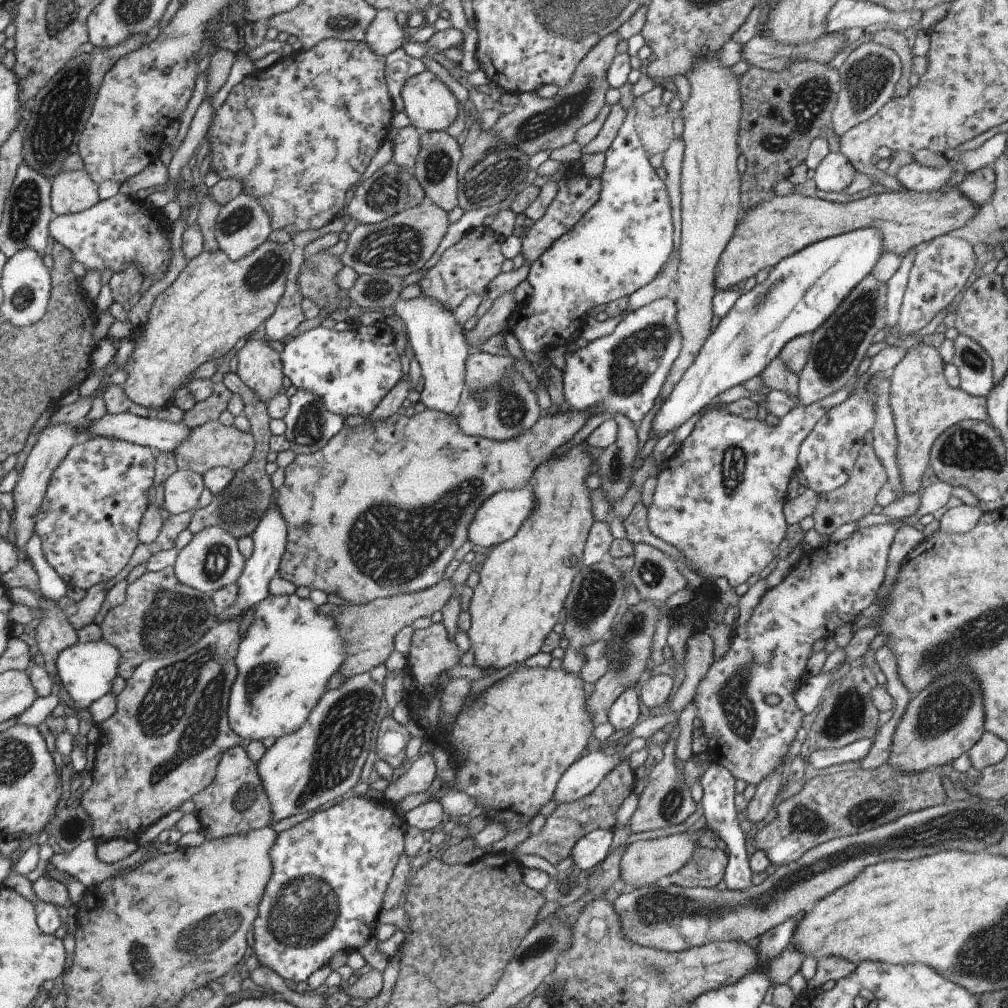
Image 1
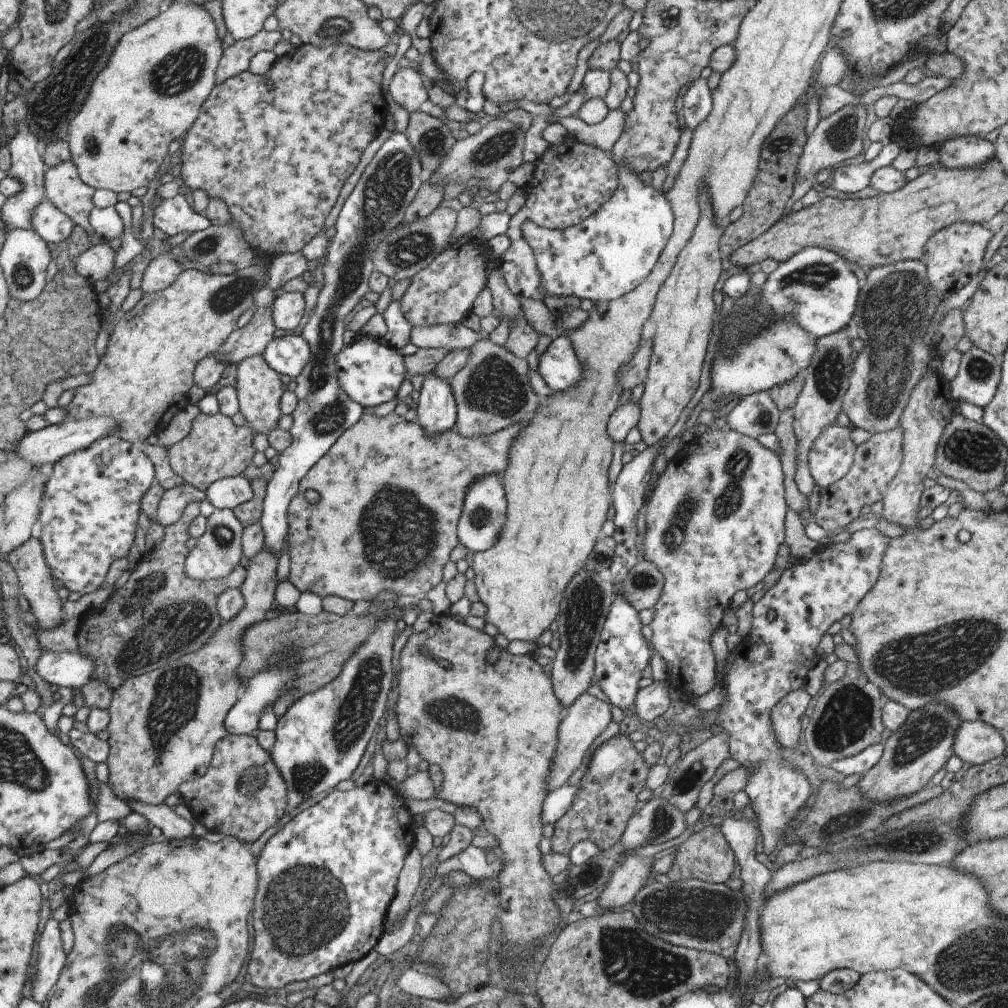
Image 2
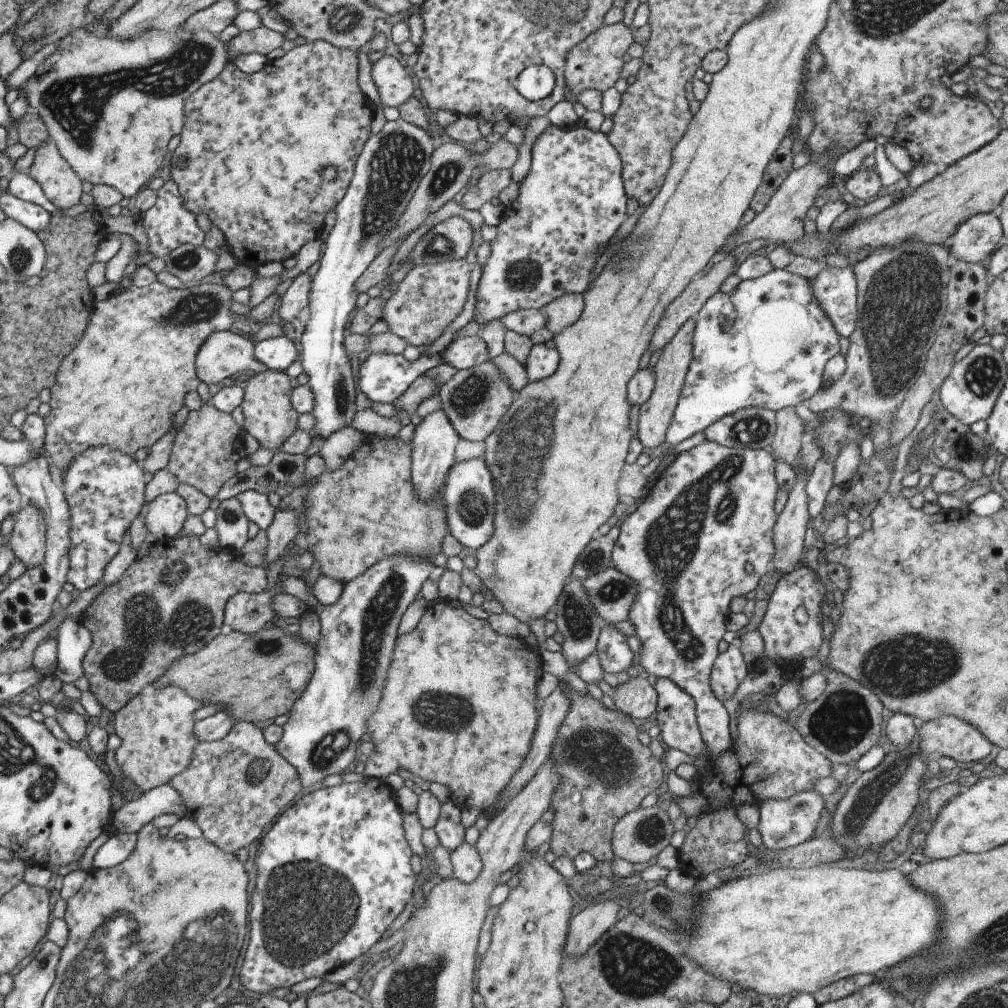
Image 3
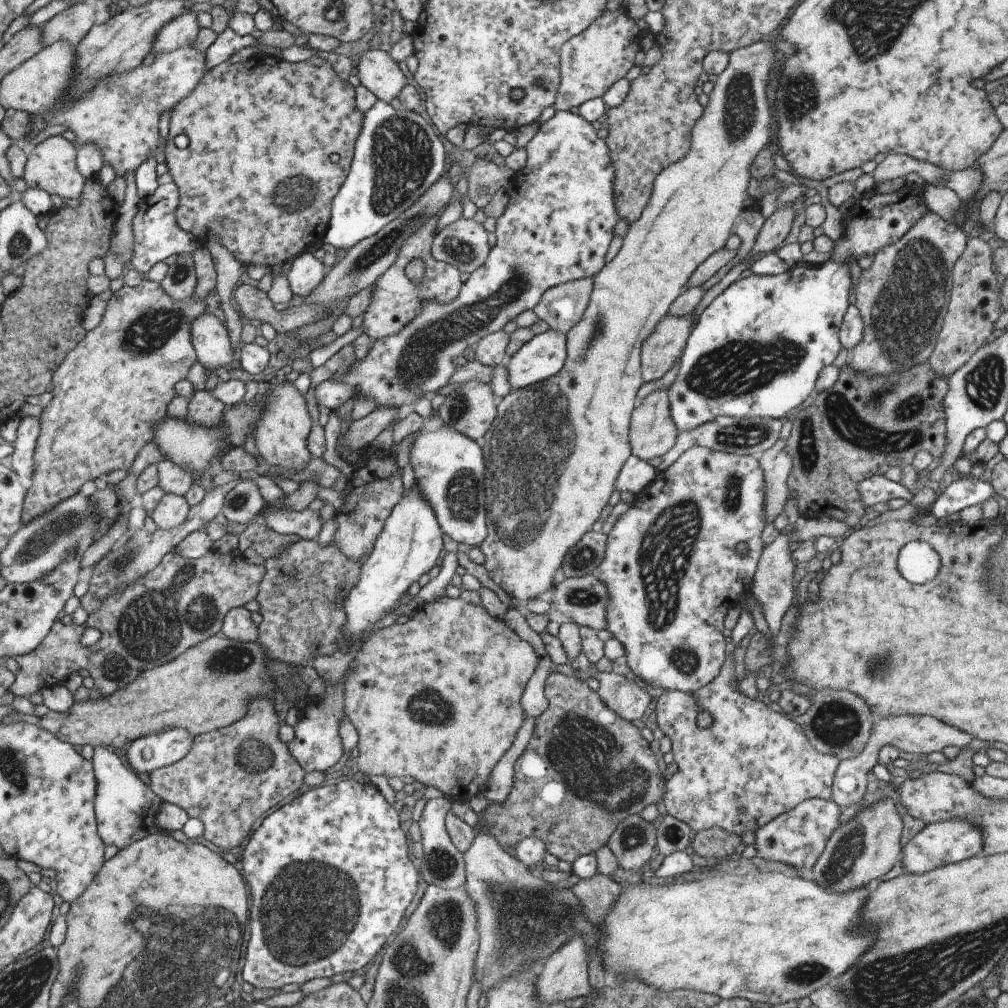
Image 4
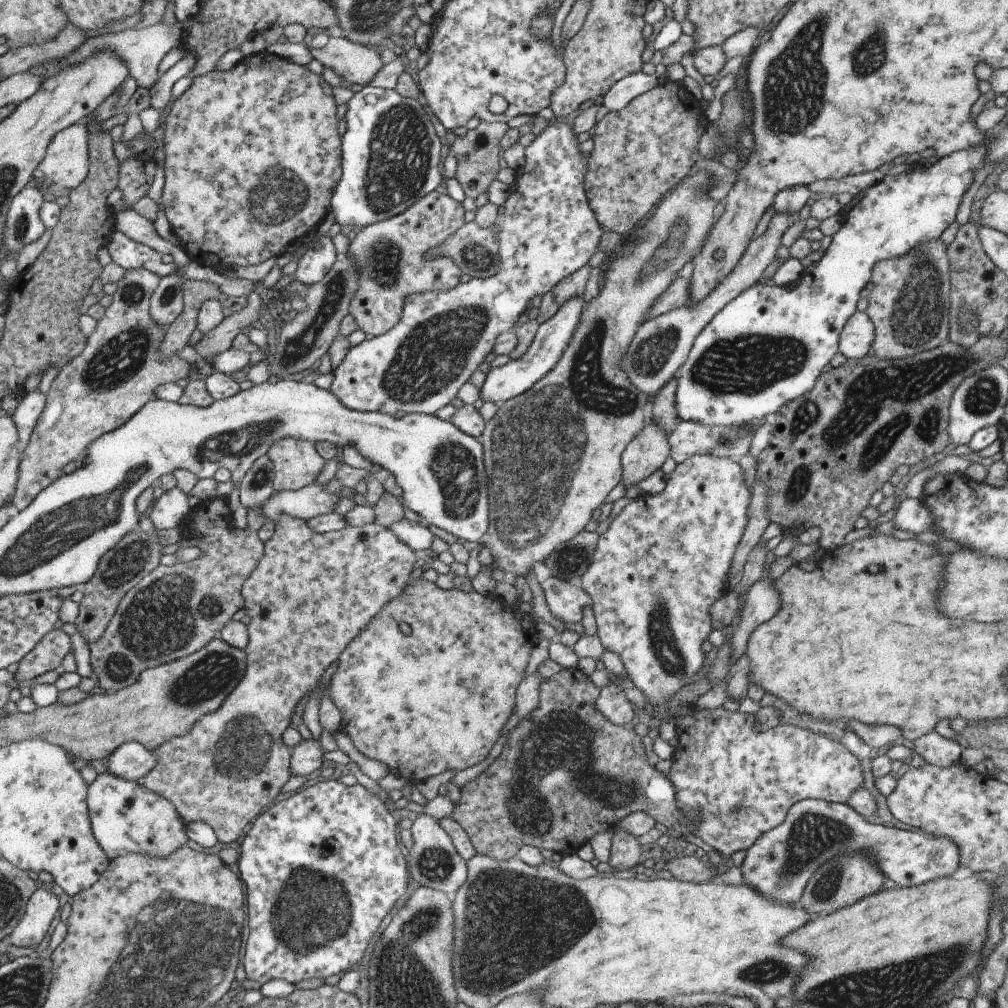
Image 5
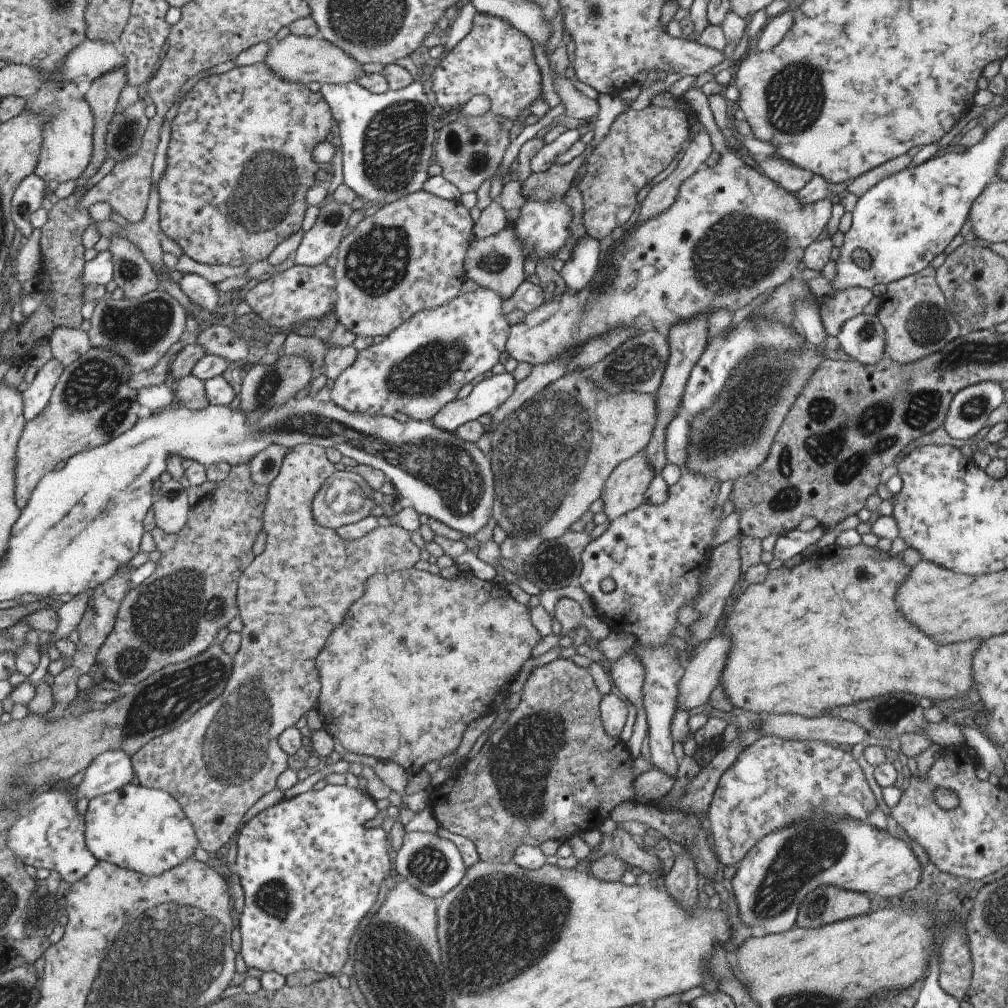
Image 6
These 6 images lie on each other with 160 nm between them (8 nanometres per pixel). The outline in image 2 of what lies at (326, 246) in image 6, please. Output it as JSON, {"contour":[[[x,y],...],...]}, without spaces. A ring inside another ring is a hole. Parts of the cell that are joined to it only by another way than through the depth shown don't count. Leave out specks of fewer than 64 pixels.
{"contour":[[[280,291],[272,302],[271,310],[275,328],[293,330],[307,309],[301,293]]]}

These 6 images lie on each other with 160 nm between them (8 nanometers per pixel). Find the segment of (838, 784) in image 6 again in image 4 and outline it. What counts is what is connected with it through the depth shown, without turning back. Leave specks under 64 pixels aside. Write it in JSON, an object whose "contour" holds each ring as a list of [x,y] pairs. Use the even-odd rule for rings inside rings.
{"contour":[[[729,654],[729,656],[726,655],[724,657],[723,664],[719,666],[719,674],[715,674],[714,681],[703,686],[702,689],[699,690],[697,698],[695,698],[693,694],[685,694],[675,690],[665,690],[659,698],[655,699],[655,710],[651,719],[653,720],[653,726],[658,727],[664,736],[671,741],[670,752],[673,755],[673,762],[675,766],[677,766],[677,772],[671,777],[668,777],[668,780],[664,784],[665,792],[662,800],[663,808],[665,808],[667,815],[687,824],[689,829],[694,830],[695,833],[718,827],[721,828],[721,830],[725,830],[727,834],[737,834],[740,838],[741,834],[745,834],[745,832],[753,832],[754,834],[759,829],[759,826],[765,826],[767,822],[771,822],[771,818],[775,818],[775,816],[779,816],[779,814],[783,814],[783,812],[795,808],[795,806],[803,802],[803,800],[814,797],[829,800],[829,796],[831,796],[831,782],[833,782],[833,776],[835,775],[835,770],[840,760],[837,759],[837,756],[833,756],[833,754],[819,754],[819,752],[807,742],[807,738],[803,735],[801,728],[794,722],[791,716],[787,716],[781,712],[775,712],[762,702],[758,702],[756,699],[751,700],[751,698],[745,698],[745,696],[741,695],[737,690],[737,686],[733,686],[733,681],[736,681],[734,670],[735,659],[732,657],[732,654]],[[703,707],[710,712],[711,718],[714,719],[714,721],[711,722],[710,729],[699,729],[695,722],[697,712],[700,712]]]}

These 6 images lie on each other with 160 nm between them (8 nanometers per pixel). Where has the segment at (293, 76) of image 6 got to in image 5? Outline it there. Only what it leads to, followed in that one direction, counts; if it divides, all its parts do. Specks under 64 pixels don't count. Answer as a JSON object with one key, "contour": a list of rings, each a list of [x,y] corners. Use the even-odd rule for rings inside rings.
{"contour":[[[322,28],[306,30],[303,41],[309,54],[345,82],[361,86],[369,84],[371,78],[375,78],[375,74],[379,74],[379,70],[383,68],[380,52],[373,47],[349,42],[338,33],[328,31]],[[322,33],[327,35],[326,44],[321,48],[312,48],[312,39]]]}

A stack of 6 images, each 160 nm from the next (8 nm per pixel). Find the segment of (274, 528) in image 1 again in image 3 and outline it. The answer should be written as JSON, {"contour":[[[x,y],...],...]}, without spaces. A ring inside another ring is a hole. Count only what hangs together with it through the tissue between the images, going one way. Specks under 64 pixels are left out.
{"contour":[[[400,119],[385,122],[381,131],[377,132],[375,136],[369,136],[363,144],[343,198],[334,207],[335,224],[324,241],[325,250],[318,260],[319,267],[311,278],[311,286],[309,286],[309,298],[307,298],[309,318],[307,322],[303,323],[303,332],[300,337],[301,350],[298,353],[298,358],[301,361],[301,372],[306,376],[305,385],[309,386],[309,392],[313,394],[311,396],[313,406],[311,406],[309,413],[315,419],[315,424],[307,430],[311,443],[312,441],[316,442],[316,438],[325,442],[332,433],[349,426],[355,412],[357,412],[355,384],[351,366],[347,362],[345,346],[343,346],[347,316],[355,308],[355,301],[359,294],[354,290],[353,284],[375,258],[379,242],[385,240],[389,230],[395,227],[409,200],[413,197],[419,182],[421,182],[421,178],[427,175],[429,158],[435,150],[433,143],[432,137],[423,128],[419,130],[417,126]]]}

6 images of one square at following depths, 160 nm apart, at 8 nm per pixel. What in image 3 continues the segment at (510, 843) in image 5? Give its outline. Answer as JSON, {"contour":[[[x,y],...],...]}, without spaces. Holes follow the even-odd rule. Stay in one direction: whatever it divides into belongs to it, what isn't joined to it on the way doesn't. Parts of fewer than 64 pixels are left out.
{"contour":[[[563,686],[563,688],[565,688],[571,708],[557,730],[550,753],[555,772],[561,782],[550,802],[551,808],[555,809],[555,814],[551,822],[552,835],[548,843],[549,851],[555,858],[566,856],[573,859],[577,854],[587,852],[595,861],[609,861],[614,858],[611,850],[611,836],[615,822],[621,816],[640,807],[645,794],[661,789],[666,771],[661,768],[660,760],[654,758],[648,748],[643,747],[636,740],[636,721],[623,716],[621,712],[604,708],[588,693],[581,696],[568,686]]]}

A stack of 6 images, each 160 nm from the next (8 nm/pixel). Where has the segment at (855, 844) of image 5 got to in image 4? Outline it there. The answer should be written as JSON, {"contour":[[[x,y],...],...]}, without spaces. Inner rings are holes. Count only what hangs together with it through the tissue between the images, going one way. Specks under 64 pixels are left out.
{"contour":[[[816,797],[803,800],[795,808],[771,818],[765,826],[759,826],[754,833],[755,856],[787,864],[795,870],[794,876],[809,878],[814,863],[825,849],[829,834],[839,827],[839,812],[839,806],[832,801]],[[966,819],[929,823],[919,830],[900,850],[904,873],[923,874],[946,864],[956,863],[979,854],[982,847],[980,829]]]}

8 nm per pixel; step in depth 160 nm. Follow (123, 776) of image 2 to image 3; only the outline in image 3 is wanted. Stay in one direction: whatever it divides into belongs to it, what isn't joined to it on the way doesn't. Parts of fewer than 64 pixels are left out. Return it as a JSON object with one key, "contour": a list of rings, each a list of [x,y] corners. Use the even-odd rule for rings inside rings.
{"contour":[[[279,508],[274,513],[274,518],[268,525],[266,533],[267,544],[264,551],[264,559],[259,565],[263,570],[266,570],[269,564],[279,561],[288,544],[299,533],[297,514],[292,513],[291,508]],[[161,686],[159,690],[147,688],[140,694],[132,695],[120,708],[113,714],[114,735],[119,738],[119,748],[113,752],[115,762],[121,774],[137,786],[139,794],[153,790],[157,786],[169,785],[171,778],[185,770],[191,762],[193,748],[197,746],[199,740],[195,738],[195,722],[193,713],[203,706],[203,702],[191,698],[185,694],[183,688],[179,686]]]}

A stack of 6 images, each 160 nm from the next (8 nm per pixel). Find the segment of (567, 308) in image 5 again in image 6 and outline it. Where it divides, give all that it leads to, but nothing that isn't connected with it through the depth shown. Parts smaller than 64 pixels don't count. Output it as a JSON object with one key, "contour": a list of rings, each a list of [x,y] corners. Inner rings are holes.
{"contour":[[[589,235],[577,240],[575,248],[571,250],[569,260],[563,264],[559,275],[565,282],[567,290],[573,294],[585,290],[587,282],[591,280],[598,266],[599,246],[596,239]],[[509,372],[485,378],[473,386],[466,398],[455,399],[443,406],[430,419],[431,424],[437,426],[439,430],[454,432],[457,426],[497,410],[513,394],[515,385],[513,374]]]}

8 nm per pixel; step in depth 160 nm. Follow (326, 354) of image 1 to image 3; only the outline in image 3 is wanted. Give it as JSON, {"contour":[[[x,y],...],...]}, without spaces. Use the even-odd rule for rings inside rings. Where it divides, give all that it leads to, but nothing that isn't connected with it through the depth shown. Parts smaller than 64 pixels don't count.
{"contour":[[[289,332],[278,338],[254,343],[253,356],[271,371],[284,372],[298,358]],[[385,352],[369,354],[361,364],[358,364],[358,388],[371,402],[392,404],[425,370],[441,365],[439,358],[441,356],[437,353],[431,356],[421,355],[413,361],[406,360],[402,354],[385,354]]]}

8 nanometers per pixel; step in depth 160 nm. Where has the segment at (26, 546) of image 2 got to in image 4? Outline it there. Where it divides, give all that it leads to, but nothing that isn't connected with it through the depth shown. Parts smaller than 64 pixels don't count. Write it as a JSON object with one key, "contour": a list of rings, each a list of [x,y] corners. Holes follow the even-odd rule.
{"contour":[[[143,278],[137,287],[121,286],[111,294],[111,298],[103,303],[103,309],[99,317],[98,326],[87,332],[86,338],[67,354],[66,361],[59,366],[58,371],[54,374],[54,386],[51,388],[51,400],[49,404],[43,408],[42,413],[38,417],[39,435],[37,446],[35,446],[35,456],[33,456],[33,476],[31,476],[31,486],[26,490],[26,498],[23,502],[23,521],[35,522],[35,518],[47,514],[49,510],[55,510],[55,506],[59,506],[61,502],[65,502],[67,498],[71,498],[73,494],[79,492],[82,484],[89,480],[101,480],[106,473],[111,473],[116,469],[127,469],[136,458],[137,454],[142,453],[144,446],[153,438],[153,428],[159,424],[159,420],[163,420],[166,415],[166,409],[175,396],[175,384],[181,380],[185,380],[190,366],[196,361],[194,350],[191,345],[191,325],[193,320],[197,320],[201,314],[207,314],[214,308],[211,302],[199,300],[199,298],[185,298],[185,300],[172,300],[163,292],[158,283],[151,282],[147,278]]]}

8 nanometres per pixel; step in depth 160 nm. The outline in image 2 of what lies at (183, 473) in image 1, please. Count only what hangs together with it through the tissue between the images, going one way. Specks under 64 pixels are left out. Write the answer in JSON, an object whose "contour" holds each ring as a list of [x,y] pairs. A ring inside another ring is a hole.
{"contour":[[[181,482],[179,486],[162,492],[155,507],[154,515],[148,520],[150,524],[154,522],[163,527],[175,524],[188,502],[199,502],[205,498],[206,494],[203,491],[197,490],[189,483]]]}

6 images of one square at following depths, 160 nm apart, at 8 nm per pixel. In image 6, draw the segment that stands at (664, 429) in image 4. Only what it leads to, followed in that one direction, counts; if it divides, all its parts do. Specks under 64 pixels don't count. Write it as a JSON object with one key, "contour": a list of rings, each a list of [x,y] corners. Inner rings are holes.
{"contour":[[[643,450],[619,462],[607,478],[599,499],[607,520],[613,521],[646,501],[644,492],[655,475],[655,470],[643,456]]]}

